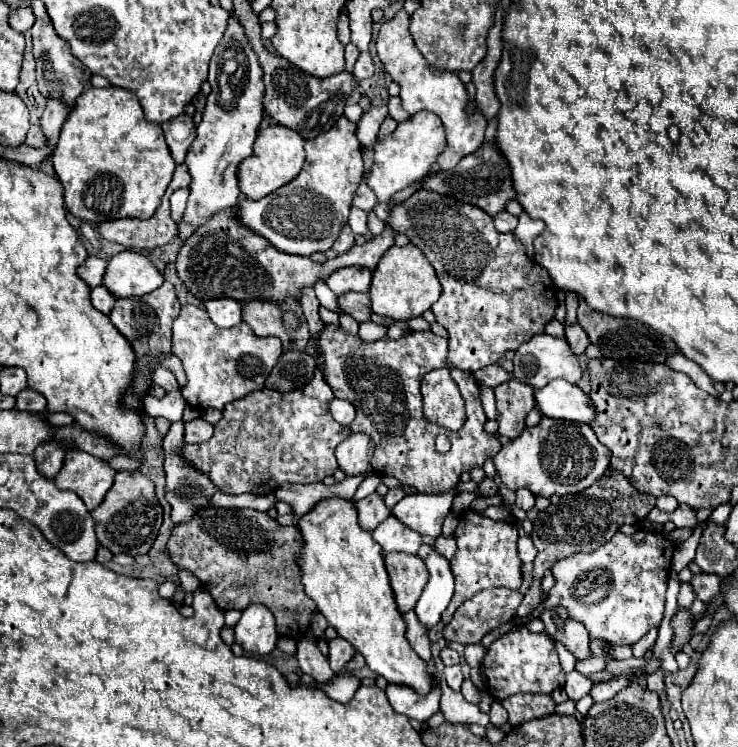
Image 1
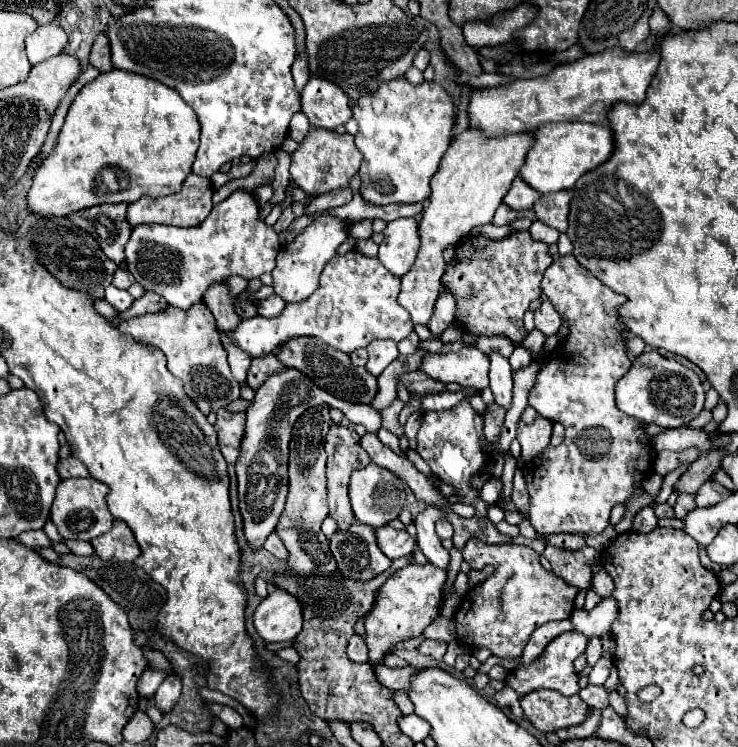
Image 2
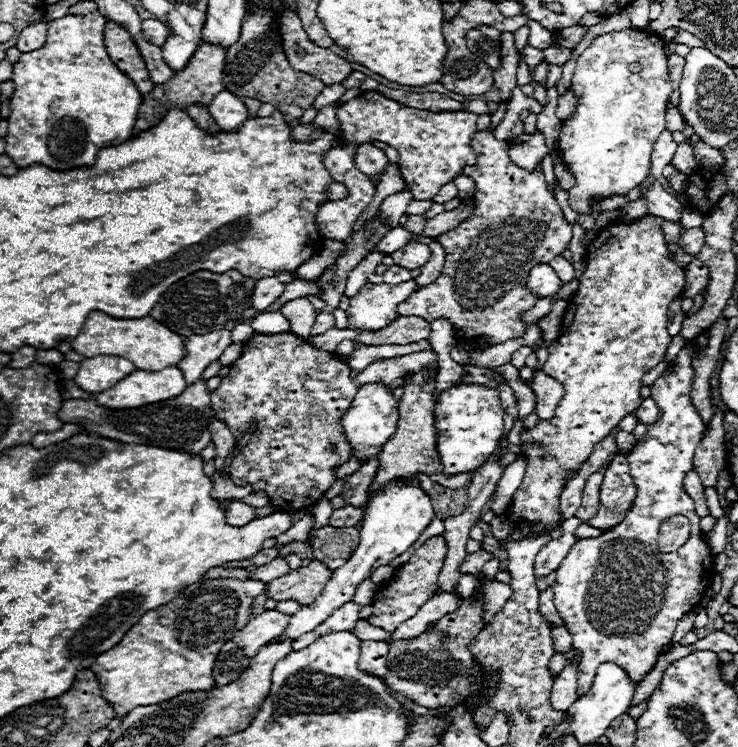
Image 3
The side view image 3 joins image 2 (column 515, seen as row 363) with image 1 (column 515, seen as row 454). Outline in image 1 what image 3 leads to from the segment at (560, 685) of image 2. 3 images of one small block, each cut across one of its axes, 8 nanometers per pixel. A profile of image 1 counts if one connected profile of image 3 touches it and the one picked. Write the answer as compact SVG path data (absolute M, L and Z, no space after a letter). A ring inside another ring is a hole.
M518 626L490 644L482 662L482 674L490 696L496 700L504 700L518 692L552 694L552 690L564 686L564 672L558 662L554 640L546 632L534 634L526 626Z

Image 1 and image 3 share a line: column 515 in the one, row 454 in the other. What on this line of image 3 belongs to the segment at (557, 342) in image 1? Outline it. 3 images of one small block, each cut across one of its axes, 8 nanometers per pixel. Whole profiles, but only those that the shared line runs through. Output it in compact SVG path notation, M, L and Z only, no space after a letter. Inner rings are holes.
M382 382L364 384L358 388L358 394L348 408L348 412L342 418L342 428L346 432L346 438L352 446L352 454L358 456L358 460L368 462L372 456L378 456L382 450L382 444L394 434L398 422L398 402L392 392L388 392L388 386Z

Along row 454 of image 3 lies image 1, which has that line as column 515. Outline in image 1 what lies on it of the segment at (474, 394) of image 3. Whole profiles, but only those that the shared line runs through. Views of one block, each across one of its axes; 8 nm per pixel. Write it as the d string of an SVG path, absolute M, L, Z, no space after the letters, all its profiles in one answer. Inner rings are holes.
M542 418L538 426L526 428L516 440L506 442L494 456L500 480L510 488L528 488L536 496L576 494L592 486L610 464L610 450L602 446L588 424Z

